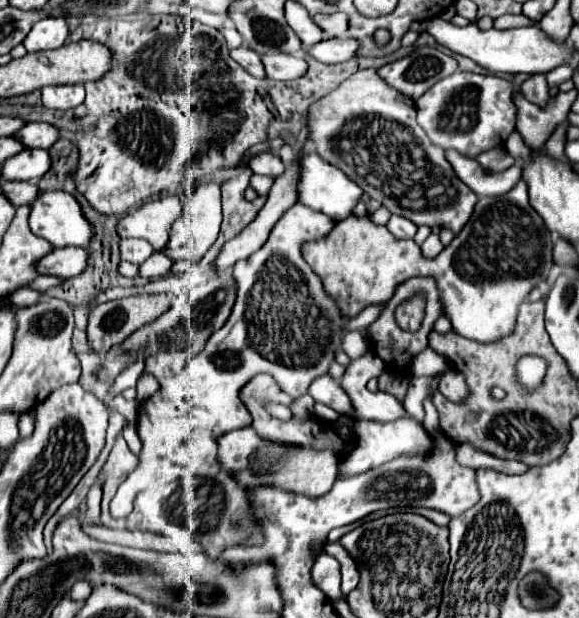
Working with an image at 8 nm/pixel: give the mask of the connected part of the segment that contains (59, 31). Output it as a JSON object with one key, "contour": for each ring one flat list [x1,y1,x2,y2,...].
{"contour":[[50,17,32,27,28,37,24,39,24,47,28,53,46,51,46,49,58,49,66,43,68,37,68,25,62,17]]}

